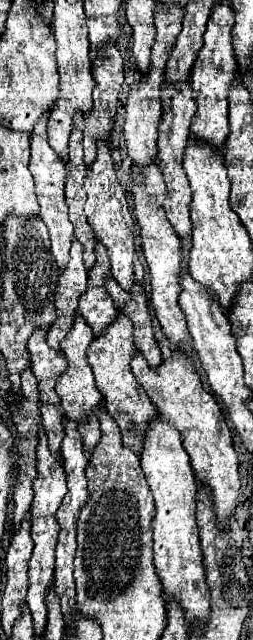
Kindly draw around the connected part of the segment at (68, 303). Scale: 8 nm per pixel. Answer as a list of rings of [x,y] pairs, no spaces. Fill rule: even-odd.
[[[75,239],[71,245],[71,259],[67,263],[67,269],[61,273],[55,289],[55,307],[57,307],[57,319],[53,321],[47,343],[51,349],[57,349],[63,355],[61,341],[73,327],[75,315],[77,315],[77,301],[87,289],[87,271],[83,265],[83,245]]]

